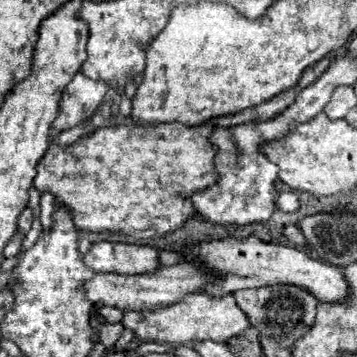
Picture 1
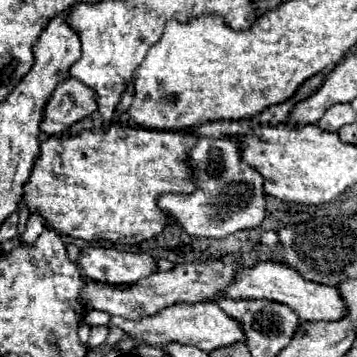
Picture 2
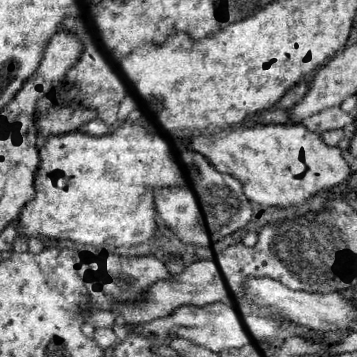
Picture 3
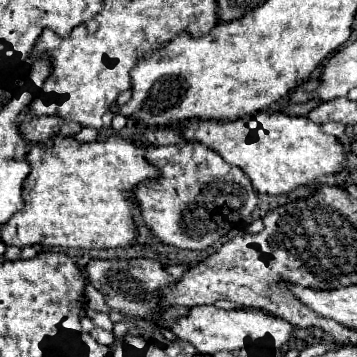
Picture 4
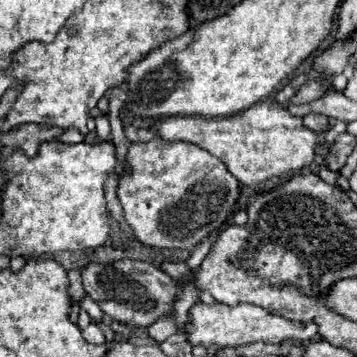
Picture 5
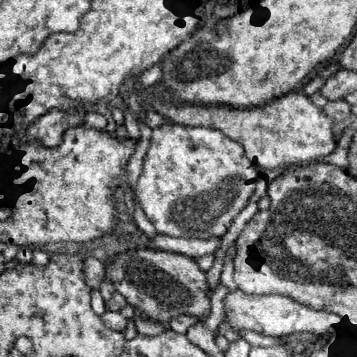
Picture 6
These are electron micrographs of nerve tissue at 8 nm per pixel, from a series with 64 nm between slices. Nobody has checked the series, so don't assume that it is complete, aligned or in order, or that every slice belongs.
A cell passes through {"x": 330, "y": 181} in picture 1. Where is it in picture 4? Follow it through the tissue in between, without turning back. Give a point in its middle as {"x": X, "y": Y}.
{"x": 278, "y": 153}

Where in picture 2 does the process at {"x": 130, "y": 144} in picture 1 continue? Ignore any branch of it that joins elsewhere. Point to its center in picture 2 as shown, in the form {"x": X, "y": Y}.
{"x": 107, "y": 185}

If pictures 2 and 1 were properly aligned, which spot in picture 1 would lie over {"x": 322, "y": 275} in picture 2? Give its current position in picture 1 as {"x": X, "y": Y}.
{"x": 336, "y": 262}

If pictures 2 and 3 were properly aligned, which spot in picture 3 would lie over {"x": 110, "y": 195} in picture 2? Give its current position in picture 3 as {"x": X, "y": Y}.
{"x": 114, "y": 196}

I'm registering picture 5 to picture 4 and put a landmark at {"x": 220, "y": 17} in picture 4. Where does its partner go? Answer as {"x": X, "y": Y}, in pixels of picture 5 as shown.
{"x": 202, "y": 14}

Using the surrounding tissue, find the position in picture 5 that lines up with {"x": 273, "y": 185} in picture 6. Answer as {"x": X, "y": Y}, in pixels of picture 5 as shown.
{"x": 249, "y": 195}

